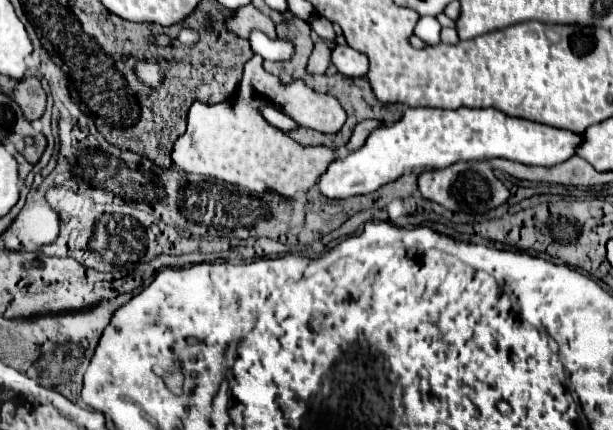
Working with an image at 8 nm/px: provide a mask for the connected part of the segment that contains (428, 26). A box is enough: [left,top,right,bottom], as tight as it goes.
[414,16,440,46]

